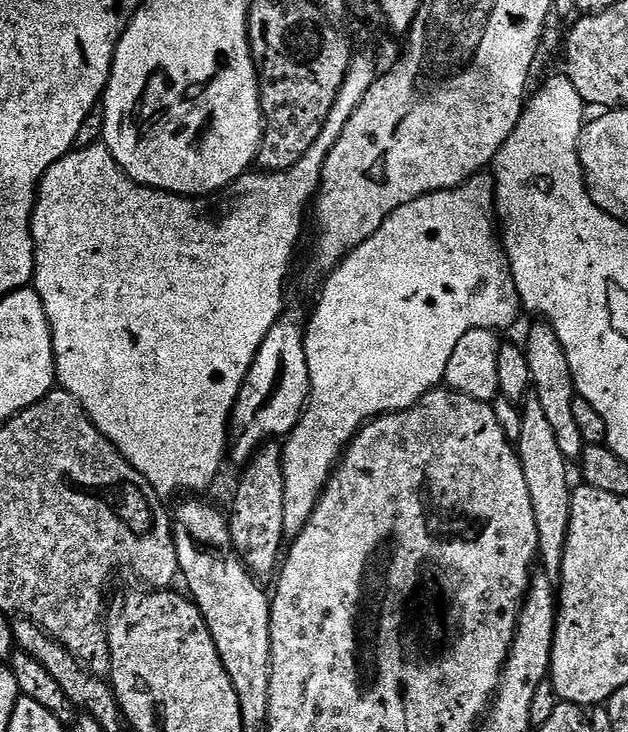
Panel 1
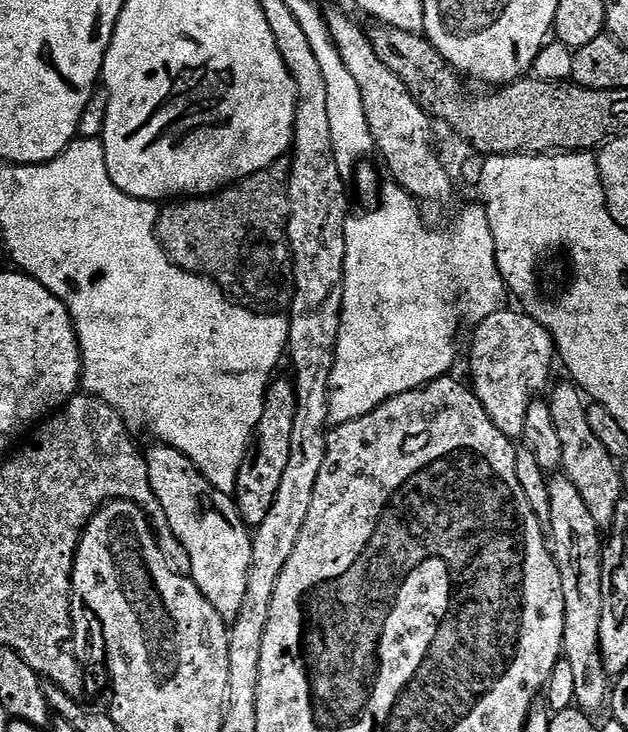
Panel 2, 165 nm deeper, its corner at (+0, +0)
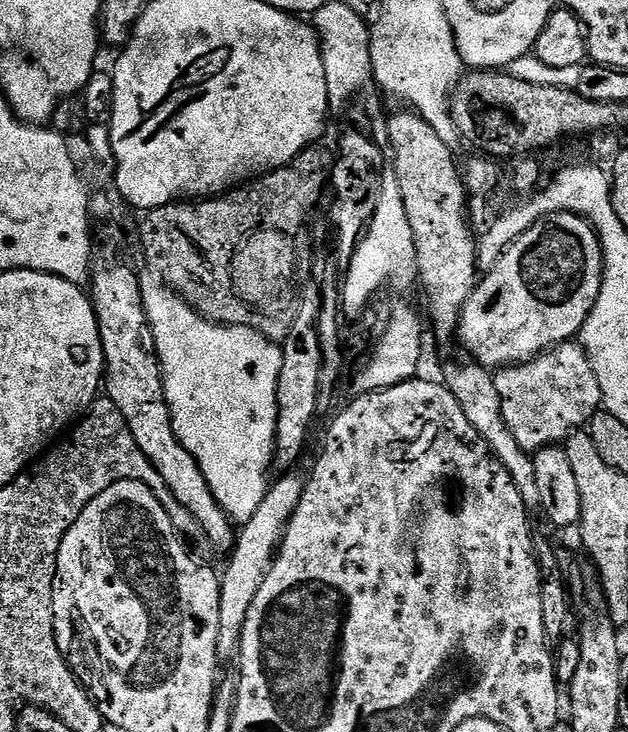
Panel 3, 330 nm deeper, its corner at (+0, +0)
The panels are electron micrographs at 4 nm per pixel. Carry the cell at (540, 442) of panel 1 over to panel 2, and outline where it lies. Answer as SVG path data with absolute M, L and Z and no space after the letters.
M563 474L549 479L550 522L546 526L550 537L552 556L562 574L562 598L566 598L566 626L564 627L563 659L570 662L574 670L575 707L589 714L596 714L600 707L610 700L610 673L604 668L600 654L600 606L604 600L602 578L602 536L601 525L590 518L590 510L578 494L578 486Z

